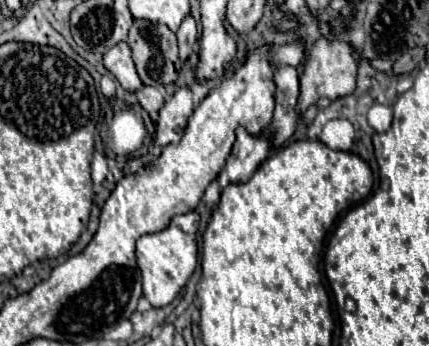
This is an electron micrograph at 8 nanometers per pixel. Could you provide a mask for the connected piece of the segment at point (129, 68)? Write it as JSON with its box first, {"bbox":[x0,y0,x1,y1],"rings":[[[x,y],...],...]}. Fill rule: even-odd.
{"bbox":[104,42,144,92],"rings":[[[126,42],[116,44],[104,54],[104,66],[118,78],[122,88],[126,88],[128,92],[138,92],[138,88],[144,86],[136,74],[136,66],[130,56],[130,46]]]}

